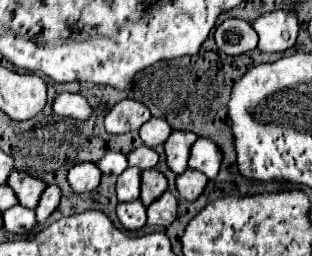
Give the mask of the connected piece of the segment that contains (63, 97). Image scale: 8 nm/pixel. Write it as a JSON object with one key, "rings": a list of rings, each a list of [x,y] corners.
{"rings":[[[62,92],[56,96],[54,106],[52,106],[56,116],[62,118],[74,118],[74,120],[88,120],[92,116],[92,106],[88,104],[88,100],[80,94],[70,94],[70,92]]]}

